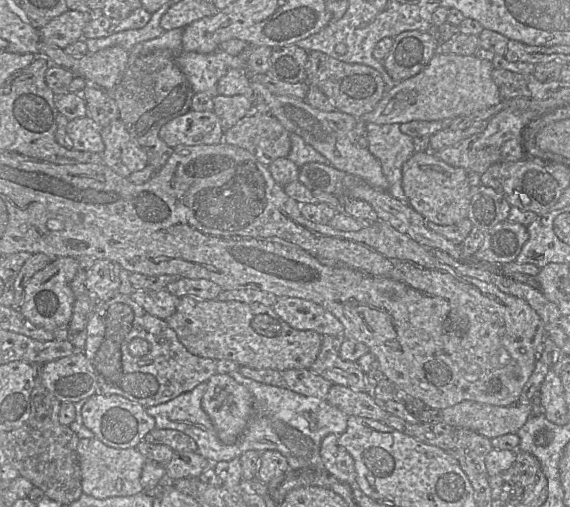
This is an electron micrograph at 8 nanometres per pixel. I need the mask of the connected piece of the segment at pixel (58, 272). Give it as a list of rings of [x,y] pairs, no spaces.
[[[74,257],[53,259],[46,267],[35,273],[26,285],[20,307],[21,313],[34,325],[49,331],[54,331],[59,327],[69,327],[76,300],[71,288],[71,282],[77,270],[78,259]]]

